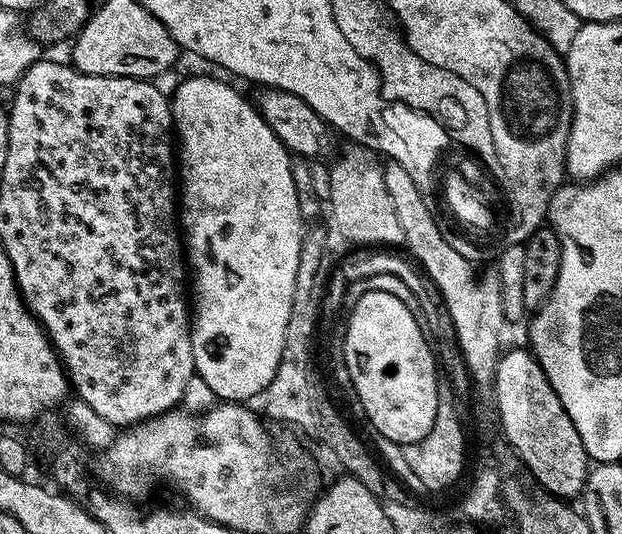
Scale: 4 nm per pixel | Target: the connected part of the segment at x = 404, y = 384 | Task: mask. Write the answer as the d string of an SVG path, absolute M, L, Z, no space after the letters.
M369 291L364 297L360 297L355 307L348 313L345 320L347 335L344 337L344 361L346 362L348 373L351 374L352 385L358 394L358 403L360 407L366 410L366 419L387 439L390 443L398 443L397 445L417 445L425 435L432 429L432 425L436 421L436 405L440 394L439 377L436 375L437 363L434 362L434 354L430 352L430 346L426 340L423 329L418 324L419 318L414 316L408 309L404 301L400 301L399 297L393 296L392 293L382 291Z

